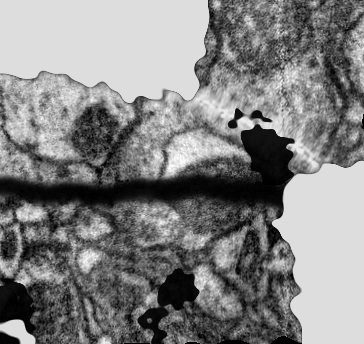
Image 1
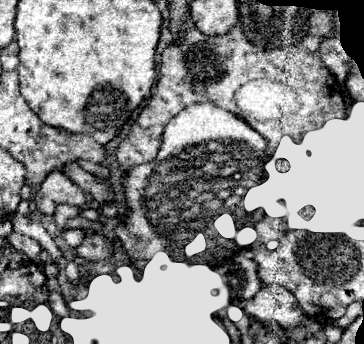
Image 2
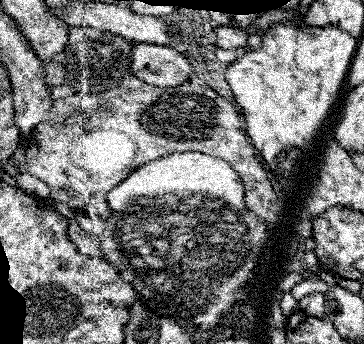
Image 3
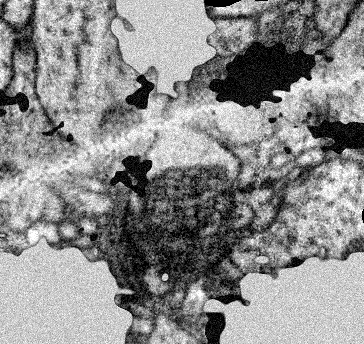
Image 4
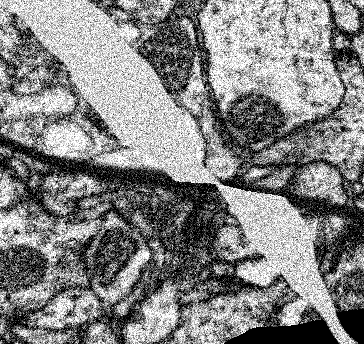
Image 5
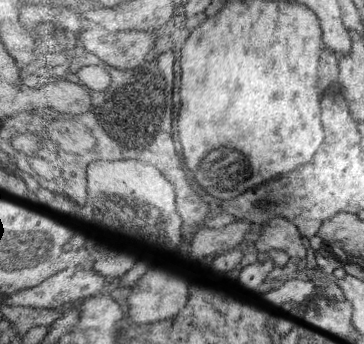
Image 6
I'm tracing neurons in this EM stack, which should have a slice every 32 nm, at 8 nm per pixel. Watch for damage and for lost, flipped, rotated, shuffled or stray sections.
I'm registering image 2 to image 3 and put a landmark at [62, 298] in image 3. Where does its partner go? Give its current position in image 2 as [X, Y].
[310, 244]

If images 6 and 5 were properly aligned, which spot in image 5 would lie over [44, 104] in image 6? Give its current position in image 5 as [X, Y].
[39, 111]

